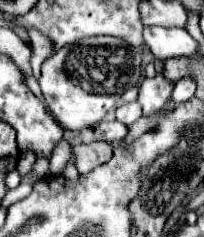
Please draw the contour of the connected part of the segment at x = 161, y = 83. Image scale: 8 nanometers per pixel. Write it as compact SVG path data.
M155 74L153 78L145 78L141 82L137 102L143 106L143 116L155 116L161 112L173 94L173 82L167 80L163 74Z

